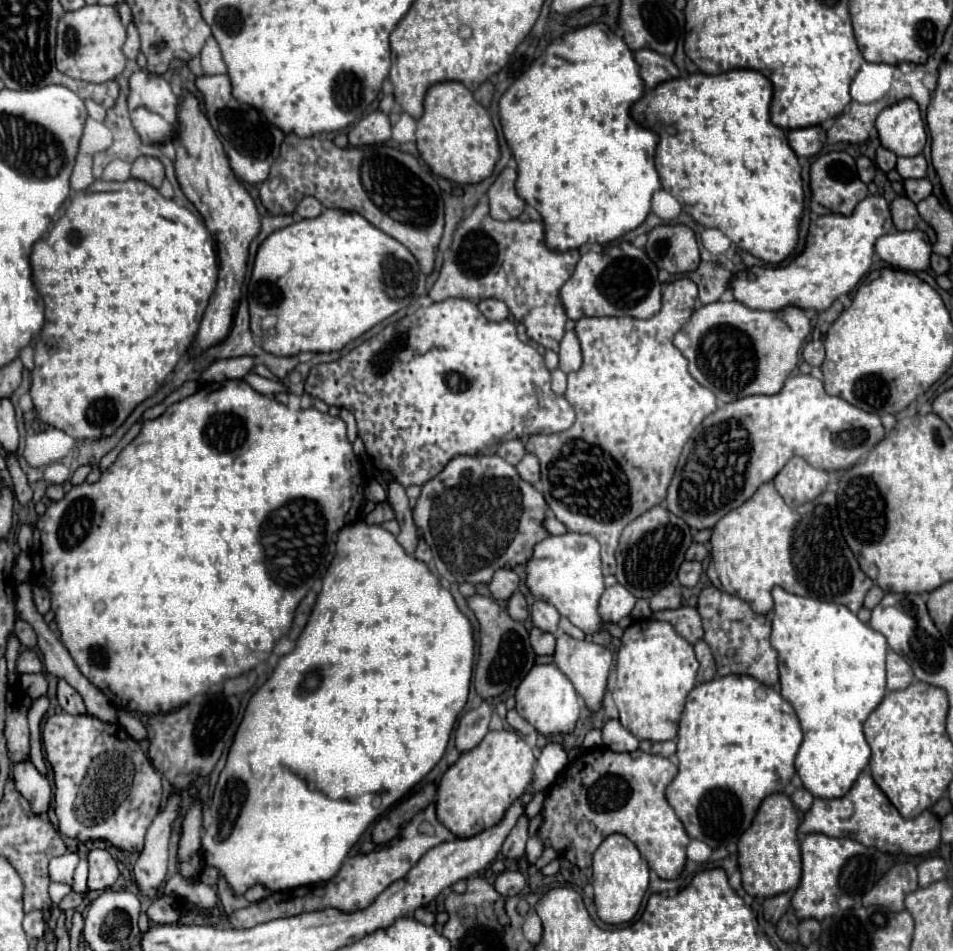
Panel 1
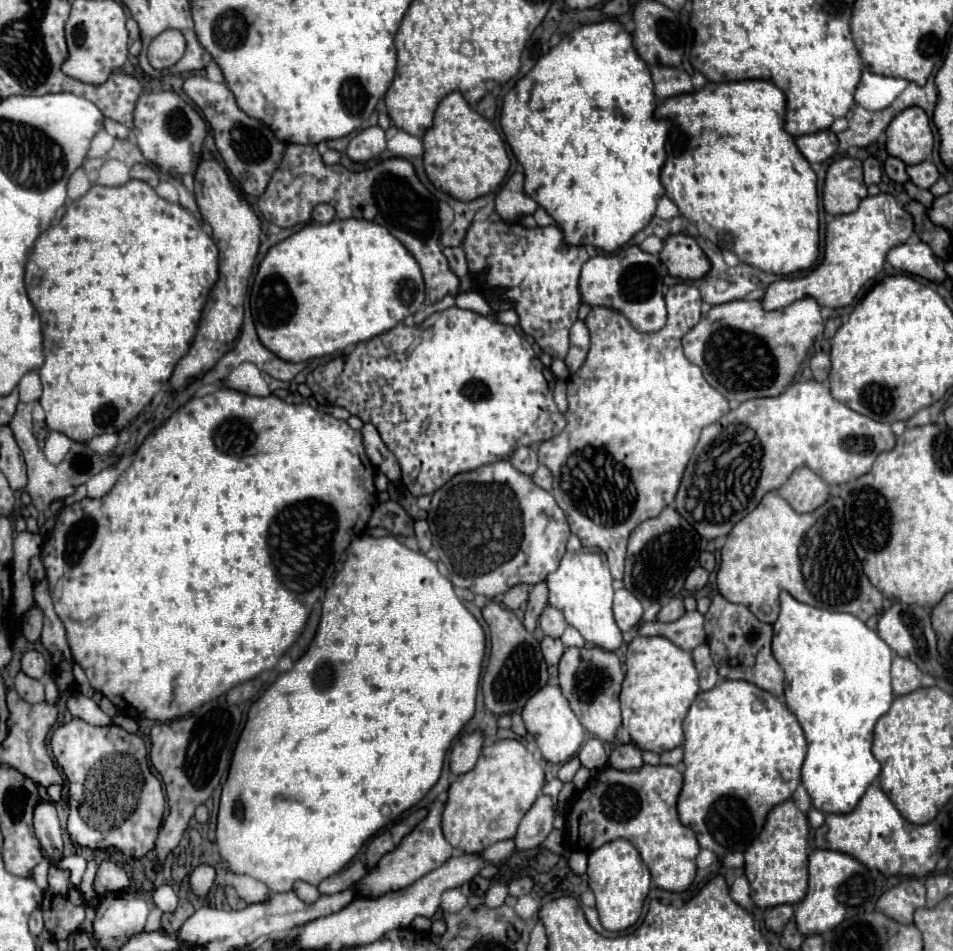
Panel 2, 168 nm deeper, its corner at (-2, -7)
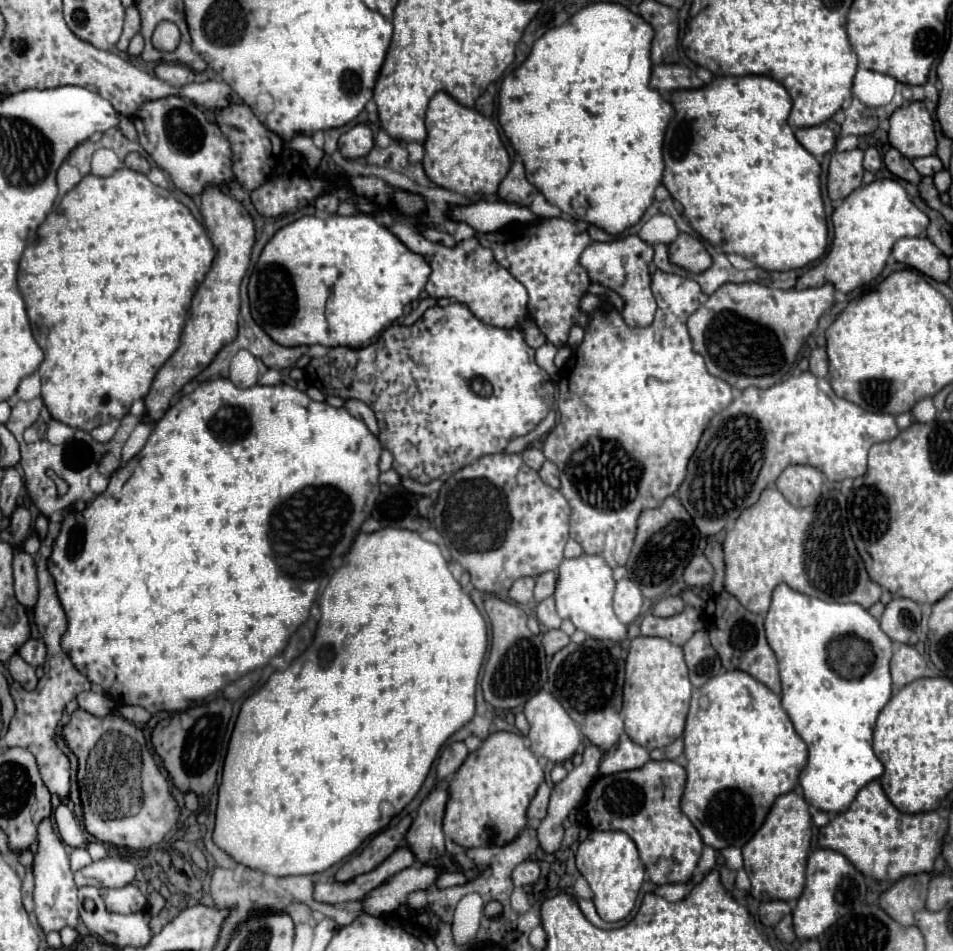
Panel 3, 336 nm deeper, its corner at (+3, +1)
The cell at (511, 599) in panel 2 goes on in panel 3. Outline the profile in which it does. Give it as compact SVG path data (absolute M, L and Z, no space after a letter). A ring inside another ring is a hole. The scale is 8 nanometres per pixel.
M521 578L521 580L515 580L511 590L509 590L509 598L517 604L527 604L531 598L533 598L533 584L535 580L533 578Z

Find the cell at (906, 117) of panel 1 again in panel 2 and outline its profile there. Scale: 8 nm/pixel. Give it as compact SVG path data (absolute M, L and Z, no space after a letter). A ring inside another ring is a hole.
M922 108L902 110L886 130L886 150L890 156L902 162L918 164L924 162L934 148L934 136L928 116Z

